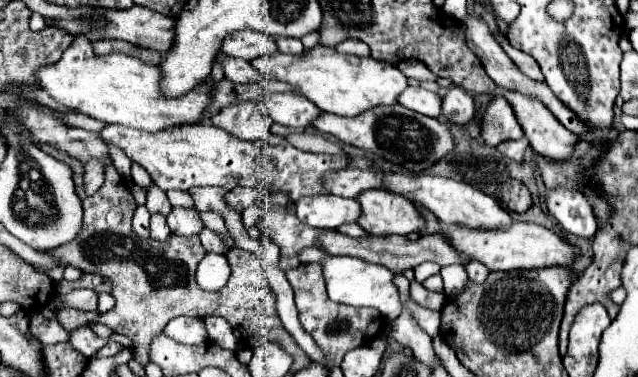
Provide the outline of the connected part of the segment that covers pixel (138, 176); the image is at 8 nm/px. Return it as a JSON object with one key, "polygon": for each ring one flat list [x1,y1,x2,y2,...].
{"polygon":[[132,163,132,181,134,181,138,187,142,187,144,191,148,191,148,189,150,189,150,185,152,185,150,175,148,175,148,173,146,173,146,169,144,169,144,167,140,167,138,163]]}

